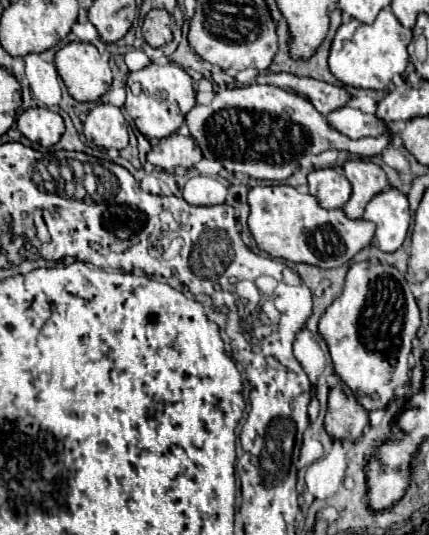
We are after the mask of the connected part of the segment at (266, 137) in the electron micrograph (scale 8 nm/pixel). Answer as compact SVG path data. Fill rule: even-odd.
M258 83L216 93L208 107L192 107L186 115L186 123L206 159L214 157L228 171L242 171L252 179L266 181L282 181L290 177L294 167L298 167L300 159L308 153L318 155L326 149L344 149L360 157L372 157L382 153L390 143L390 137L348 139L330 127L326 117L302 95Z

